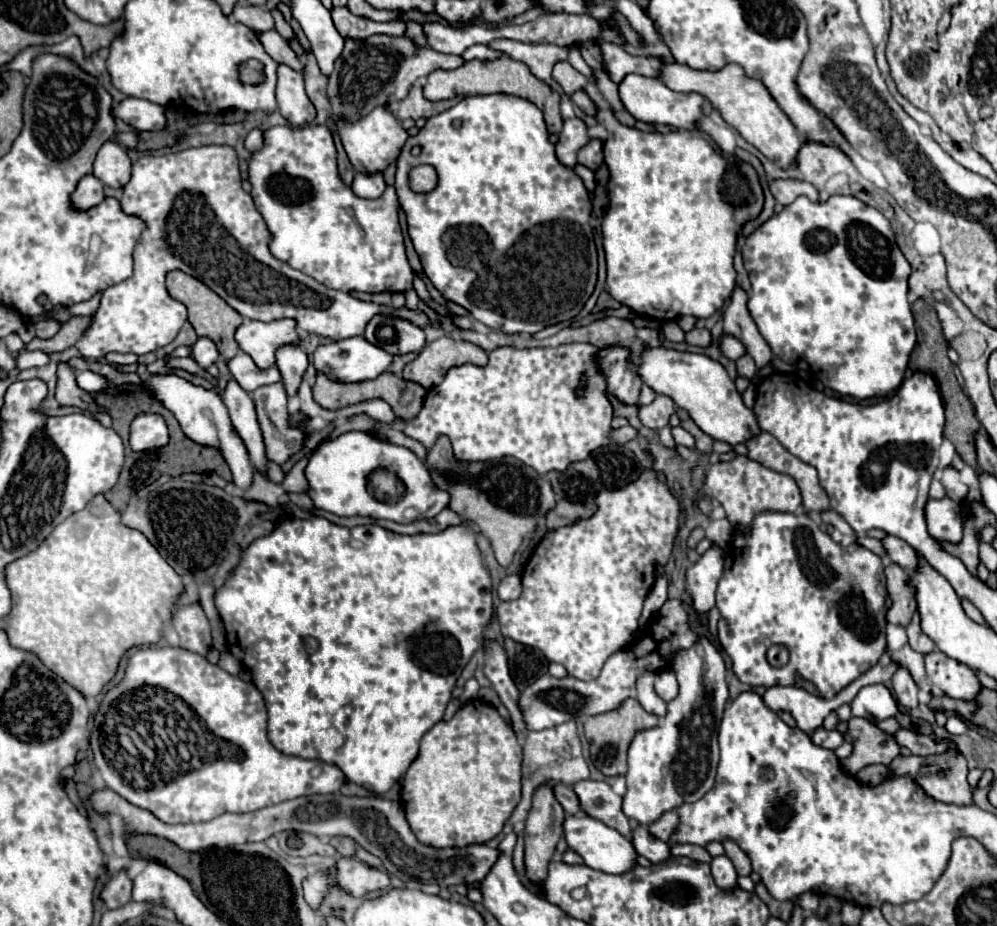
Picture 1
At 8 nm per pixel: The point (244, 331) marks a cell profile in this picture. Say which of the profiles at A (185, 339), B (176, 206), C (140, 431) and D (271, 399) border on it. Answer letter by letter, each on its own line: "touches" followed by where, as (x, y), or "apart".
A: apart
B: touches (276, 319)
C: apart
D: apart

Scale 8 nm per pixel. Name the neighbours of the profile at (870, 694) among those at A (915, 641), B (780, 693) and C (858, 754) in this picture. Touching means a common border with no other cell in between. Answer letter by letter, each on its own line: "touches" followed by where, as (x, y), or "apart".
A: apart
B: touches (864, 686)
C: touches (864, 717)

